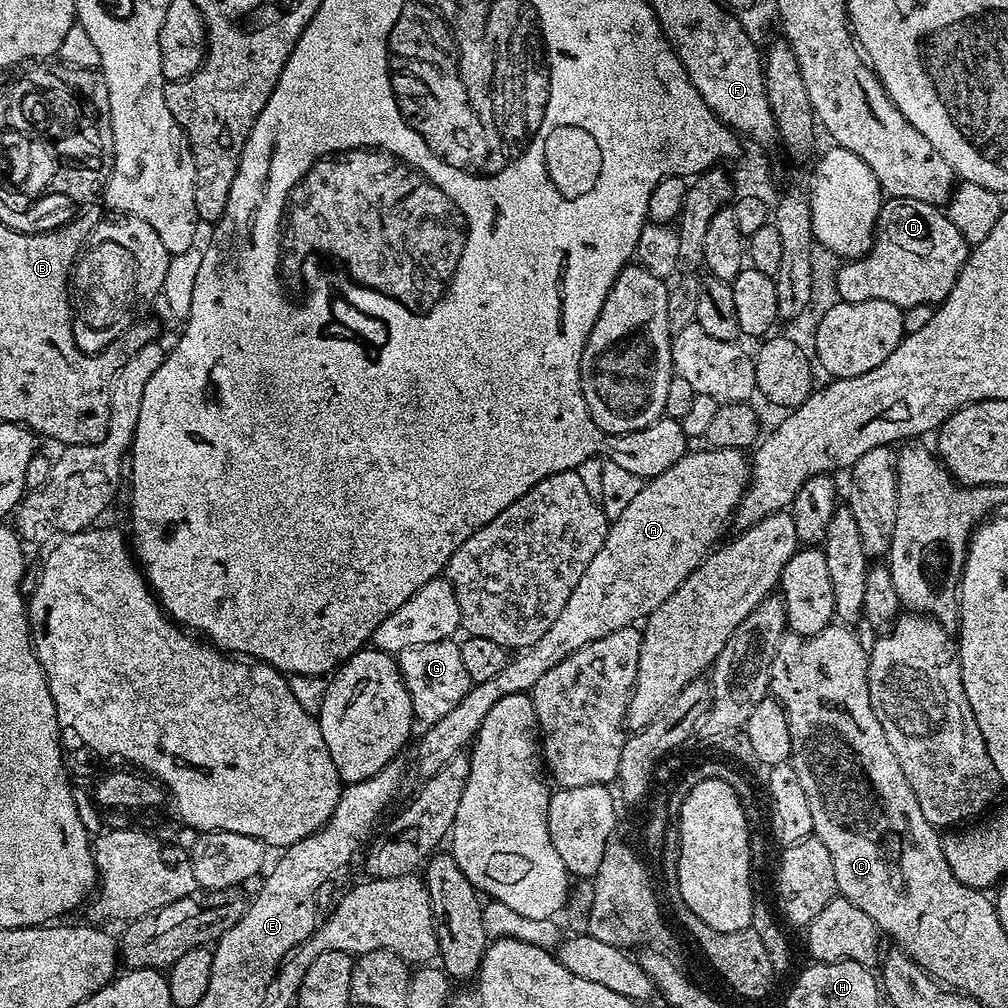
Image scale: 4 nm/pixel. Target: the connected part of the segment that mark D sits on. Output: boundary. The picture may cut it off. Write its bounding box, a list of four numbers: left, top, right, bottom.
[836,198,970,308]

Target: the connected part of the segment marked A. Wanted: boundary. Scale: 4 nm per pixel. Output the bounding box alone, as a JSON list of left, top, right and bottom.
[416,448,750,778]

